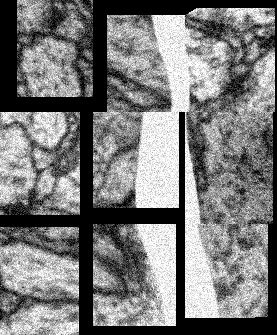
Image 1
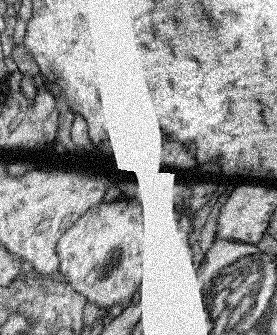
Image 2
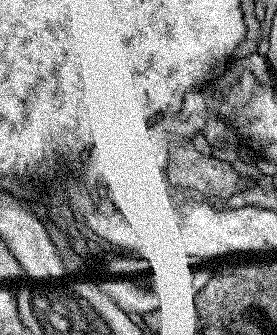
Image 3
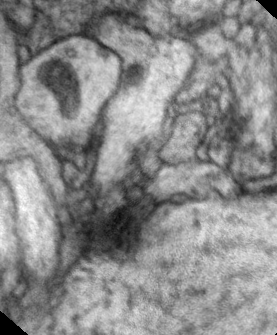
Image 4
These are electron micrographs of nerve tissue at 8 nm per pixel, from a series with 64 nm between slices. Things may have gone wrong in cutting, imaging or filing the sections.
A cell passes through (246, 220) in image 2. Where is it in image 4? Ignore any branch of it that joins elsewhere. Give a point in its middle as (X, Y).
(37, 226)

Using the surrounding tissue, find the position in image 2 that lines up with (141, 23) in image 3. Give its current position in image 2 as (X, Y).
(169, 33)

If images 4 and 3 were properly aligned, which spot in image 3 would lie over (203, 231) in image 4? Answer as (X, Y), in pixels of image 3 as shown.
(145, 83)

